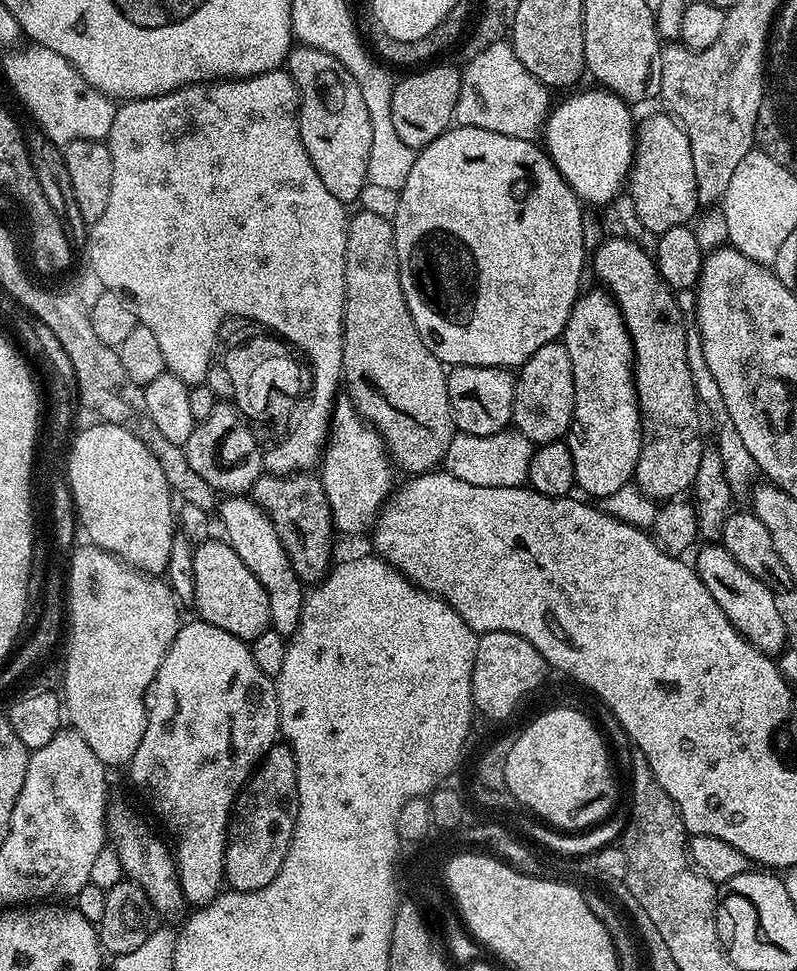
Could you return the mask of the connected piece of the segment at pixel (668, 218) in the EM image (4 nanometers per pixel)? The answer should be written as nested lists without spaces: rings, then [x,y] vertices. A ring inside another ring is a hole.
[[[648,116],[641,124],[639,121],[636,128],[636,152],[632,156],[630,193],[642,226],[655,234],[688,224],[697,215],[698,201],[694,158],[690,158],[690,138],[671,116]]]

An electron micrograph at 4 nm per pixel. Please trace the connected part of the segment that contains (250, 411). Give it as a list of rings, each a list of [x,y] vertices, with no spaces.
[[[270,334],[249,337],[246,341],[231,345],[222,363],[230,374],[235,407],[241,415],[255,423],[291,417],[290,409],[306,388],[306,370],[292,359],[291,347]]]

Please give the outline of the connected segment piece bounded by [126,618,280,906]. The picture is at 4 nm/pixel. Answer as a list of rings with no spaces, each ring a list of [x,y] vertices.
[[[199,618],[181,623],[180,629],[176,631],[174,642],[166,650],[162,658],[162,666],[158,666],[156,681],[146,697],[148,706],[148,721],[146,722],[146,734],[142,734],[142,742],[138,742],[138,750],[134,750],[132,763],[127,765],[126,772],[132,775],[132,780],[140,788],[145,788],[152,795],[152,804],[160,815],[162,823],[168,827],[172,835],[171,843],[174,845],[174,859],[176,862],[176,876],[180,879],[180,889],[185,901],[192,906],[203,906],[209,904],[215,896],[222,891],[224,879],[224,847],[228,841],[228,817],[234,811],[236,796],[244,787],[248,777],[256,770],[256,765],[263,760],[265,754],[277,743],[280,736],[280,715],[278,714],[278,698],[276,697],[276,686],[273,677],[262,674],[252,657],[252,649],[247,643],[234,634],[226,634],[226,630],[218,630],[218,626],[210,626],[210,622]]]

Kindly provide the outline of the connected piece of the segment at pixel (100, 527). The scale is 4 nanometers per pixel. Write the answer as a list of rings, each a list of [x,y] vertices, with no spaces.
[[[94,423],[81,427],[76,441],[67,449],[66,481],[71,488],[72,503],[79,523],[84,523],[87,539],[97,548],[117,556],[125,564],[149,574],[160,574],[170,562],[170,546],[178,531],[174,515],[174,493],[158,466],[158,458],[130,430],[117,424]]]

